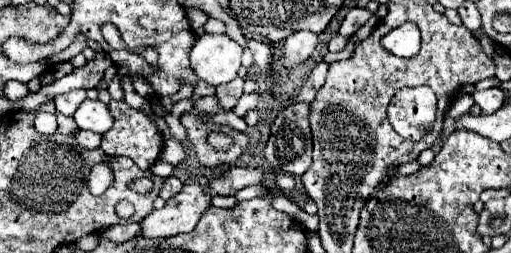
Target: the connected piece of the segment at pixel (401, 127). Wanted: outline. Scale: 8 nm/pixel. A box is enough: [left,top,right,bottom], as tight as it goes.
[387,86,437,140]

